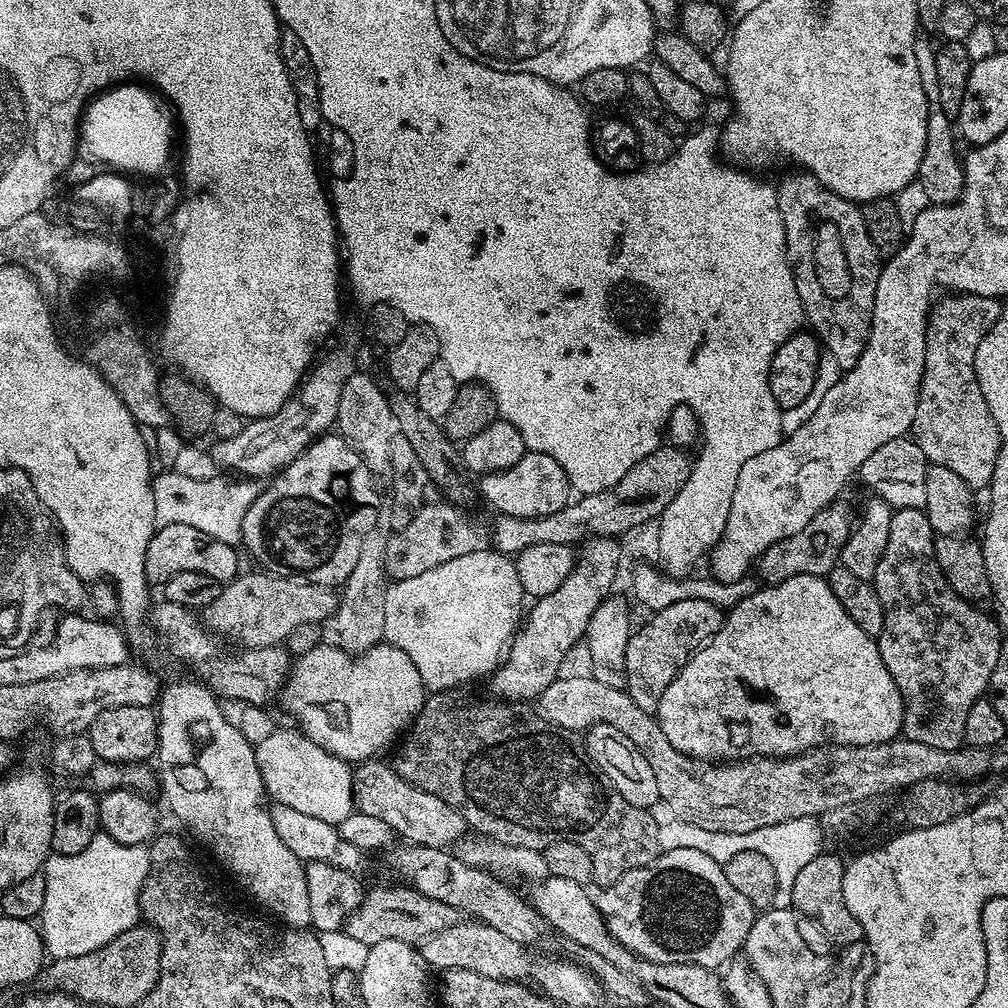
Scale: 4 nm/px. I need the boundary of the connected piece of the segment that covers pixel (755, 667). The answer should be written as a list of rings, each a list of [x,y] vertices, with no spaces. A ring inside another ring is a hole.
[[[795,576],[786,578],[780,584],[761,587],[761,592],[740,600],[724,617],[724,625],[720,627],[704,647],[699,648],[682,666],[682,670],[666,686],[660,699],[658,710],[654,713],[660,721],[662,734],[670,738],[670,746],[674,750],[684,752],[688,756],[697,756],[700,760],[713,762],[731,762],[733,760],[751,760],[754,756],[798,756],[812,748],[823,748],[826,744],[838,746],[870,746],[886,744],[901,735],[904,727],[904,703],[900,687],[894,682],[890,670],[886,670],[886,662],[882,662],[880,645],[838,602],[834,590],[823,576]]]

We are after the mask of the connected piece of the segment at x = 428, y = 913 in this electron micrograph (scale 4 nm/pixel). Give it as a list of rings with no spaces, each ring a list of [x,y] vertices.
[[[407,886],[400,888],[371,888],[364,893],[364,901],[350,914],[350,918],[342,931],[350,938],[357,939],[369,946],[378,942],[406,942],[419,946],[428,940],[434,933],[446,930],[450,926],[460,923],[461,909],[446,906],[446,902],[438,902],[434,898],[426,898],[418,890]]]

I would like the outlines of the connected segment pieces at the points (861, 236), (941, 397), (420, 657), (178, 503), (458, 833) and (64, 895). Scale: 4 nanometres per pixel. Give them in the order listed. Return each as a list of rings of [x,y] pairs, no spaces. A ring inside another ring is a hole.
[[[796,170],[793,176],[786,177],[778,184],[776,201],[782,214],[788,264],[792,267],[798,298],[804,307],[807,323],[818,337],[823,351],[832,355],[833,362],[840,370],[853,368],[858,358],[862,358],[862,350],[872,329],[874,294],[878,290],[882,267],[882,257],[878,254],[874,242],[870,242],[870,234],[864,225],[861,205],[857,201],[834,194],[834,190],[822,186],[818,178],[803,170]]]
[[[948,294],[945,300],[937,299],[928,314],[926,330],[926,362],[918,394],[918,406],[912,423],[911,439],[922,450],[929,464],[946,466],[946,470],[954,470],[958,478],[962,478],[973,490],[987,489],[992,482],[994,466],[1000,449],[998,426],[990,414],[990,406],[986,406],[986,398],[982,398],[982,386],[978,386],[978,378],[974,370],[974,354],[978,350],[978,342],[994,326],[1002,307],[1001,301],[994,296],[982,294]]]
[[[489,550],[462,554],[460,558],[442,562],[442,566],[434,566],[434,570],[426,570],[414,578],[387,585],[384,634],[387,643],[401,648],[410,662],[418,666],[425,689],[429,693],[439,694],[456,689],[458,684],[474,679],[479,672],[488,674],[497,667],[496,655],[505,651],[517,631],[518,617],[521,615],[520,600],[524,599],[524,588],[518,582],[516,565],[505,553]]]
[[[175,470],[157,473],[152,479],[154,516],[157,527],[188,525],[220,542],[235,547],[241,543],[246,512],[264,489],[256,478],[235,482],[232,478],[215,476],[208,480],[194,479]]]
[[[361,763],[352,777],[352,794],[355,811],[370,814],[370,818],[382,818],[386,826],[396,831],[397,837],[403,838],[409,844],[448,848],[465,835],[466,823],[458,810],[446,806],[442,798],[434,798],[434,794],[426,794],[426,790],[407,784],[391,763]]]
[[[102,830],[96,835],[94,842],[90,842],[90,846],[82,850],[82,854],[49,855],[42,869],[46,878],[46,902],[38,917],[38,927],[44,937],[47,955],[61,960],[74,958],[78,954],[90,954],[106,946],[106,942],[118,938],[118,934],[136,927],[141,919],[140,891],[149,866],[150,858],[145,845],[114,842],[114,838],[110,838]]]

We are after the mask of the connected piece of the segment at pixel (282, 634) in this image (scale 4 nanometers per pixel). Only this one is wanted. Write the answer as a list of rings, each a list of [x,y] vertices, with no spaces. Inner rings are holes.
[[[256,570],[237,575],[236,579],[229,580],[221,587],[218,598],[210,602],[208,608],[203,609],[202,624],[209,633],[217,632],[220,636],[229,636],[240,644],[245,644],[248,650],[263,650],[287,641],[290,630],[306,624],[320,624],[324,619],[335,617],[338,607],[338,596],[335,591],[329,590],[323,584],[315,584],[302,576],[295,574],[273,574],[268,570]]]

